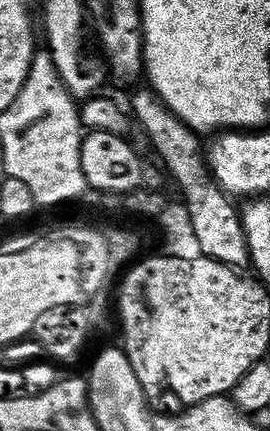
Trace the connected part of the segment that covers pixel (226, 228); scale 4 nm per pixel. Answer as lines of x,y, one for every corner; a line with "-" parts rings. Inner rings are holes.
142,87
143,88
137,89
131,96
132,113
130,112
130,115
133,117
133,120
133,115
135,115
135,120
143,127
144,134
151,139
151,144
155,147
156,154
163,159
164,166
171,171
171,176
175,179
176,186
179,187
180,194
178,193
178,195
184,204
187,205
194,237
197,238
203,255
213,258
222,264
228,264
230,268
236,270
246,269
250,261
250,252
246,246
246,236
240,221
240,213
237,211
236,206
234,208
234,206
230,204
232,201
229,199
228,193
224,192
223,189
216,184
214,177
209,173
205,165
205,156
202,152
201,144
199,148
200,137
196,135
192,129
188,128
175,113
170,112
163,104
163,101
151,91
150,87

